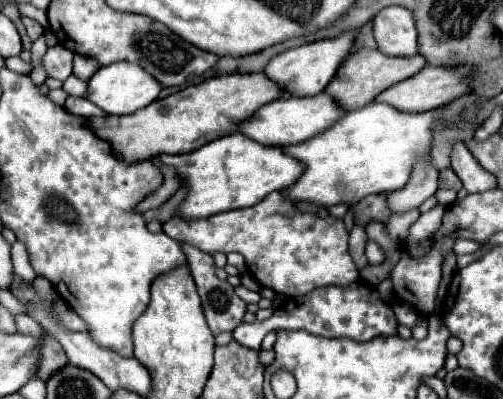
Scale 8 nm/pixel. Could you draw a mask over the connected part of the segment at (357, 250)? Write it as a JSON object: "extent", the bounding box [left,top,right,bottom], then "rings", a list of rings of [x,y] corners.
{"extent":[349,225,368,270],"rings":[[[355,225],[349,232],[349,253],[359,270],[363,269],[368,264],[365,256],[367,242],[368,236],[365,229]]]}

